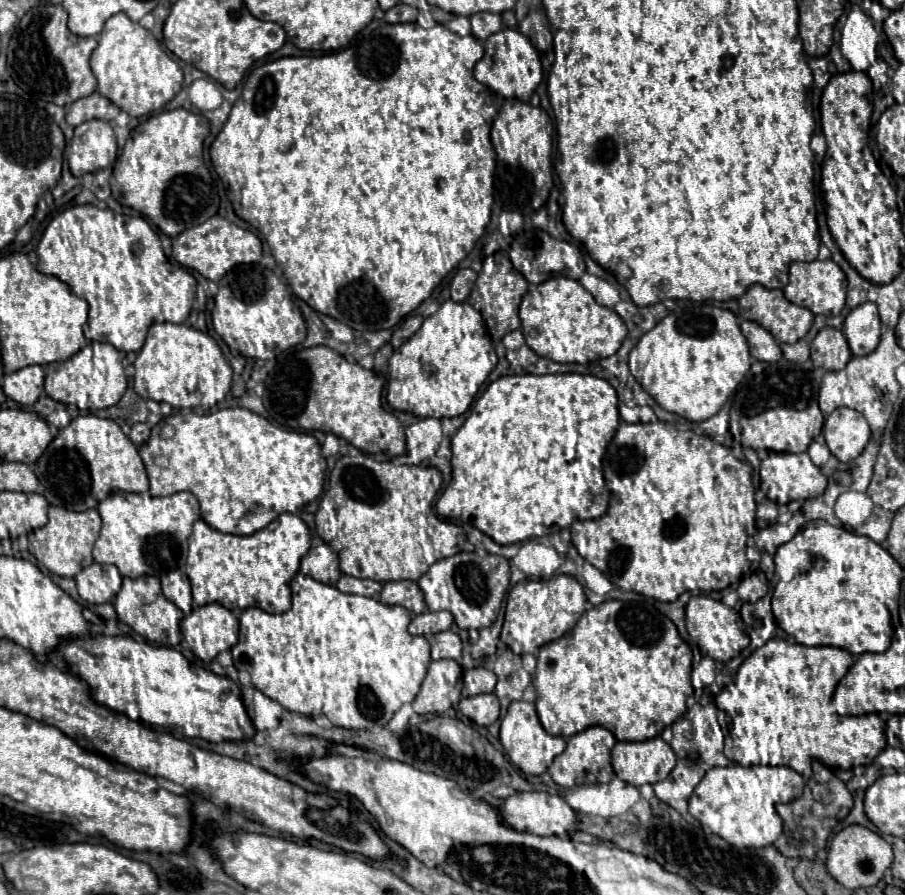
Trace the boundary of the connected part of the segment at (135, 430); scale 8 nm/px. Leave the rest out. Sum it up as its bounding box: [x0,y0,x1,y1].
[130,423,150,445]

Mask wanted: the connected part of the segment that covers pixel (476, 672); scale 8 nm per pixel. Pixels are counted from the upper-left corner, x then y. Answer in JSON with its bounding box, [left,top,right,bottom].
[464,667,496,697]

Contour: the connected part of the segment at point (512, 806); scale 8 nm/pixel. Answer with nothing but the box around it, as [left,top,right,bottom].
[498,791,576,837]

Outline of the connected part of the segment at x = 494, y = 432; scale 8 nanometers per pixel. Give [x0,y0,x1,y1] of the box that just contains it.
[436,373,649,545]

